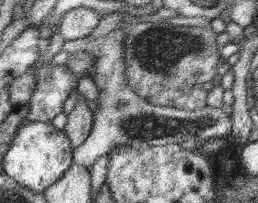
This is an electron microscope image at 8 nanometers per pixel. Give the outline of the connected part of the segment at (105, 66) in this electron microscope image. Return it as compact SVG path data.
M114 30L110 35L98 40L92 38L82 38L76 41L63 42L62 47L67 54L78 52L89 52L92 56L97 58L93 64L93 71L91 72L92 80L96 84L99 94L97 99L98 112L94 114L93 125L89 137L78 147L73 149L73 162L79 166L85 166L86 169L91 169L93 164L101 156L109 154L109 152L118 145L133 145L134 147L145 147L146 145L165 145L167 142L179 144L190 138L194 138L199 142L208 138L227 138L231 132L231 117L220 107L207 106L202 110L182 110L179 108L156 106L148 102L146 99L140 98L128 85L125 79L125 50L122 48L122 41L124 41L124 34L122 30Z

